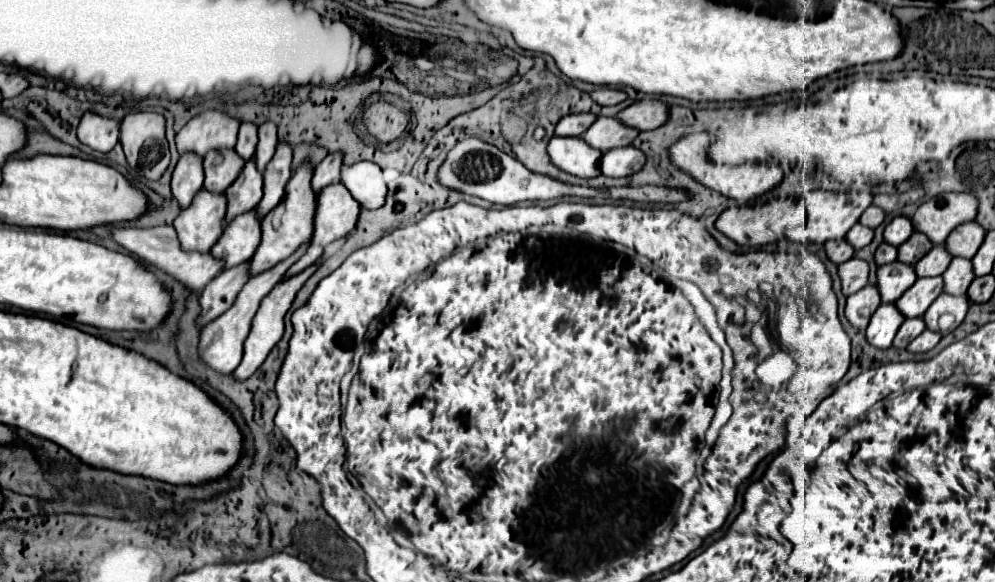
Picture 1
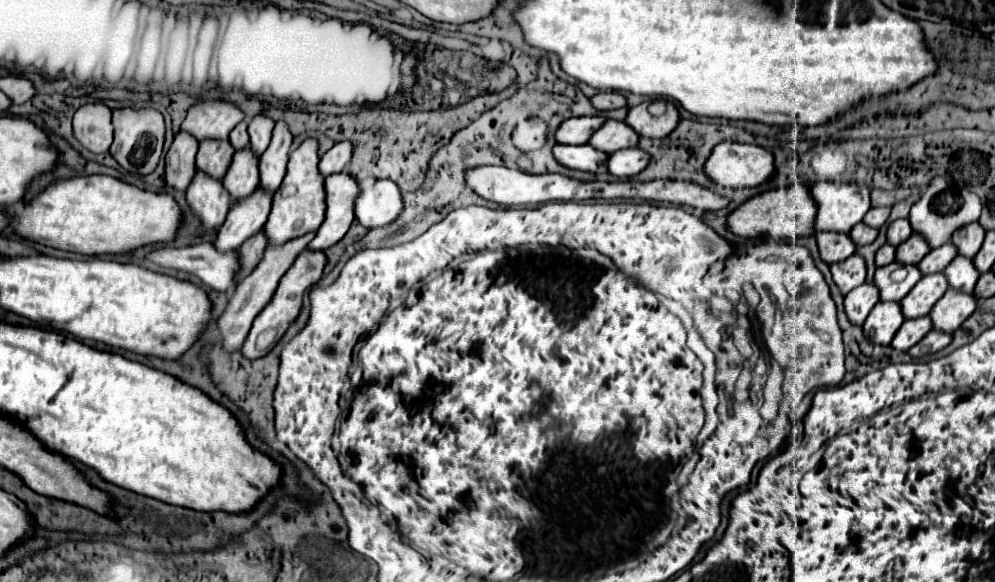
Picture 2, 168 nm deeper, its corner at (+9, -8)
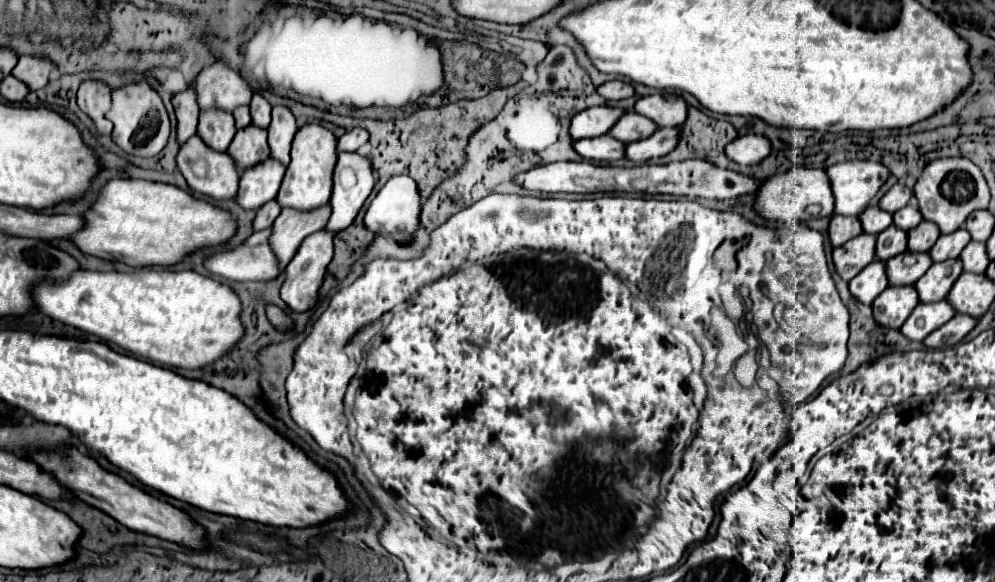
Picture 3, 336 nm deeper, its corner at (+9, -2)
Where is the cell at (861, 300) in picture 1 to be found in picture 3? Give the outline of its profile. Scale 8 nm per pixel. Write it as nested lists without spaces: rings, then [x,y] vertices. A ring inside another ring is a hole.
[[[871,262],[851,282],[849,290],[861,304],[873,304],[873,300],[889,286],[885,276],[885,262]]]

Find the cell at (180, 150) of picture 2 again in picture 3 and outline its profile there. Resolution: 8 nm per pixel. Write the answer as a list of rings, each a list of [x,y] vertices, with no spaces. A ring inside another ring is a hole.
[[[187,88],[173,96],[173,108],[177,116],[177,142],[185,144],[193,134],[197,134],[199,108],[193,94],[193,88]]]

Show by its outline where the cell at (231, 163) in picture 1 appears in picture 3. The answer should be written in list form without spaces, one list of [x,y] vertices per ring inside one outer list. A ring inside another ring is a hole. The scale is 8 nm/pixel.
[[[209,110],[199,116],[197,136],[215,152],[225,152],[235,136],[235,120],[221,110]]]

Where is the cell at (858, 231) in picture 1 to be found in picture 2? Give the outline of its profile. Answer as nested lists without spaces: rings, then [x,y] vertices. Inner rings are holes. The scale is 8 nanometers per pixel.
[[[861,222],[861,224],[853,226],[853,230],[851,230],[849,234],[851,234],[851,238],[853,238],[853,242],[855,242],[857,246],[863,246],[863,244],[871,244],[871,242],[877,238],[879,230],[867,226],[865,222]]]

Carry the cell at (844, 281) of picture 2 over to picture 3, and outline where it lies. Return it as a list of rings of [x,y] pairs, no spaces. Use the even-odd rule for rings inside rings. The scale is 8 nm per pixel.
[[[859,234],[857,238],[849,240],[845,246],[833,250],[833,264],[837,274],[849,282],[855,278],[867,264],[873,262],[875,256],[875,236]]]

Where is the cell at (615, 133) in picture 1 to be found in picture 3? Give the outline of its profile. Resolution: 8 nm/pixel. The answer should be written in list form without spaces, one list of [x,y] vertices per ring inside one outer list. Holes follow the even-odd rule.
[[[625,112],[607,134],[623,144],[629,144],[629,142],[649,138],[655,130],[657,130],[657,124],[651,122],[649,118],[645,118],[637,112]]]

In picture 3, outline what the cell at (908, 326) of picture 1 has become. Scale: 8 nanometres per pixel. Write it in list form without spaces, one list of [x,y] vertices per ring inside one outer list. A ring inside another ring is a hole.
[[[941,300],[937,304],[917,304],[907,322],[901,326],[901,334],[909,340],[921,342],[927,334],[949,322],[949,318],[955,316],[955,310]]]

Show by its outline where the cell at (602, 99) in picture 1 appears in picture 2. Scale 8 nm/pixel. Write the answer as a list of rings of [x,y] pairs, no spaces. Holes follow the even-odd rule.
[[[599,92],[599,94],[595,94],[595,96],[591,98],[591,102],[593,102],[593,106],[595,106],[597,110],[613,110],[613,108],[623,108],[623,106],[627,106],[625,96],[619,94],[619,92]]]

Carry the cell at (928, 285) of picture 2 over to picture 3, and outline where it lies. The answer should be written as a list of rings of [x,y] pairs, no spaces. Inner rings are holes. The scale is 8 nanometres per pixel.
[[[945,260],[941,264],[933,264],[921,280],[917,280],[915,290],[919,294],[919,302],[929,304],[929,302],[939,302],[947,296],[951,290],[953,282],[961,274],[961,260]]]

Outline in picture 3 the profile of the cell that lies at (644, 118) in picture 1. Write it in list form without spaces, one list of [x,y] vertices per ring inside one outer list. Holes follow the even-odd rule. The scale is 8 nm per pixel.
[[[651,94],[637,100],[635,112],[653,120],[659,128],[673,128],[685,122],[687,104],[677,94],[663,94],[663,98],[661,94]]]

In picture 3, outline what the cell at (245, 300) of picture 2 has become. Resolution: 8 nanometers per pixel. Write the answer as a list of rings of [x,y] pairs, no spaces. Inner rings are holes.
[[[329,204],[321,206],[321,210],[309,210],[305,214],[295,210],[281,210],[269,236],[269,246],[279,260],[279,270],[285,270],[285,266],[291,262],[303,238],[325,228],[329,214]]]

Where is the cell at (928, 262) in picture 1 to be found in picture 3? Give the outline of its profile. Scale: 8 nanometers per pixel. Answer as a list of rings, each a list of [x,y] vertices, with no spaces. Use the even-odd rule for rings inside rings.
[[[959,228],[951,234],[939,236],[935,246],[929,250],[929,256],[931,256],[933,262],[943,262],[943,260],[949,260],[949,258],[957,258],[961,254],[961,250],[969,244],[969,240],[971,240],[969,232]]]

